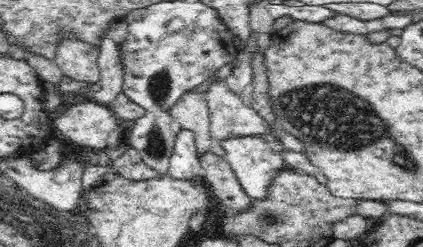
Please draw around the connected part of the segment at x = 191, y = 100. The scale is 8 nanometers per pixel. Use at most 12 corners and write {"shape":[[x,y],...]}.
{"shape":[[183,93],[167,110],[194,133],[196,151],[211,153],[209,106],[204,93]]}

